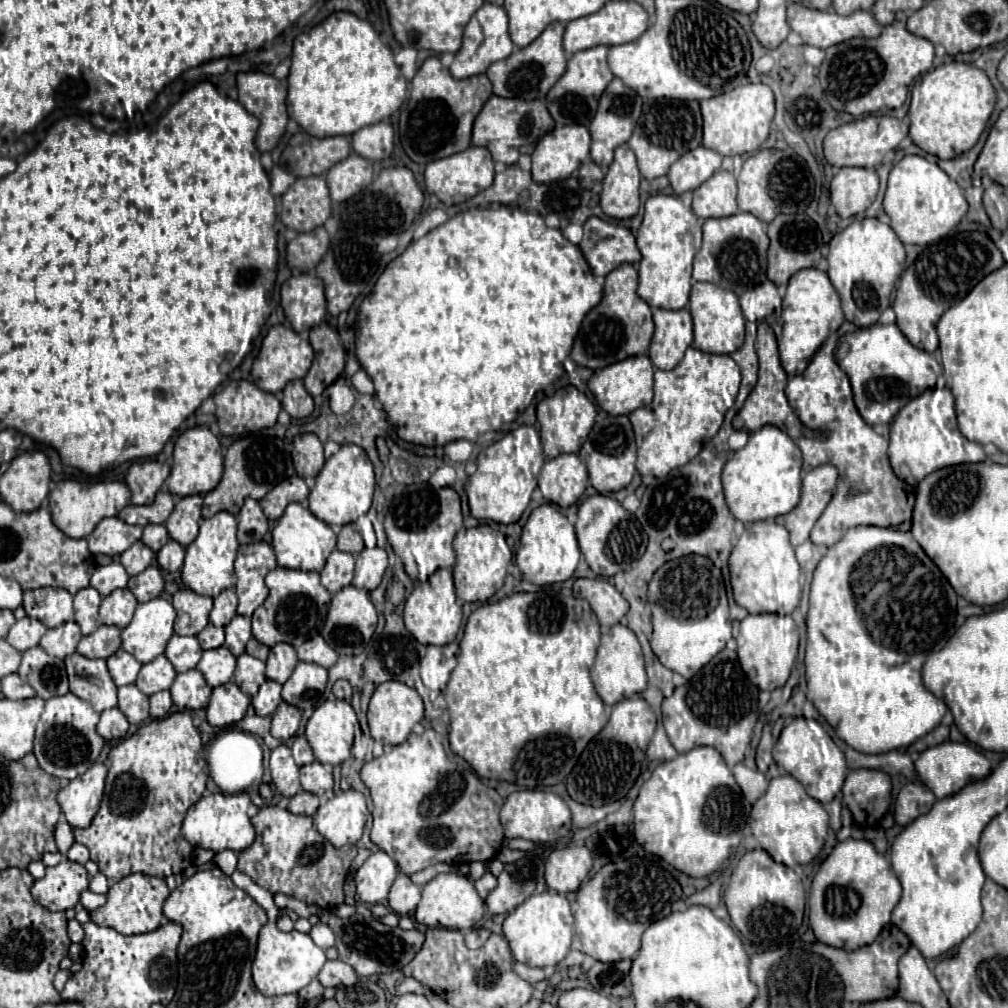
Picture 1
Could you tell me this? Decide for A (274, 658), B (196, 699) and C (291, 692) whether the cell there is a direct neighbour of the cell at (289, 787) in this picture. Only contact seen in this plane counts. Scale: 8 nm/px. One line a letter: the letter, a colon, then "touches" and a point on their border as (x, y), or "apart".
A: apart
B: apart
C: apart

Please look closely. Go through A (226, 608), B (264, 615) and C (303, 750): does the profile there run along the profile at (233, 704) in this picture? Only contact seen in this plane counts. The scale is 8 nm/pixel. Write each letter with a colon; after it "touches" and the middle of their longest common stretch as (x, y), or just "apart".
A: apart
B: apart
C: apart

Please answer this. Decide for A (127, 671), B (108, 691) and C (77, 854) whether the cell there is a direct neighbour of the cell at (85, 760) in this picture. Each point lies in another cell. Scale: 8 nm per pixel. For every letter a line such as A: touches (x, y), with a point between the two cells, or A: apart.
A: apart
B: touches (85, 700)
C: apart

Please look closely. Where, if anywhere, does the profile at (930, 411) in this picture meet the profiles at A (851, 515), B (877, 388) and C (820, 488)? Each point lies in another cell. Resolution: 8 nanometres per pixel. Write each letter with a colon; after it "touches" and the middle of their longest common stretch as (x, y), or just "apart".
A: touches (893, 469)
B: touches (906, 402)
C: apart

